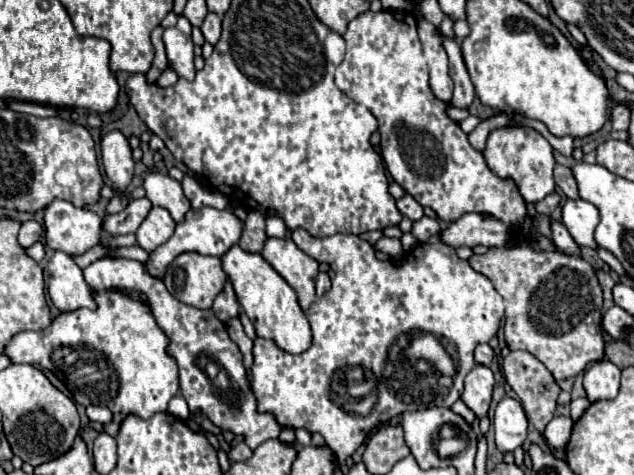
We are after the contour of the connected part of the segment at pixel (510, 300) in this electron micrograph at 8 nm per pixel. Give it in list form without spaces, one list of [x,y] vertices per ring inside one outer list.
[[[513,246],[513,248],[489,248],[481,256],[471,256],[469,264],[487,274],[499,294],[505,300],[505,340],[511,350],[527,350],[539,362],[547,366],[547,370],[555,376],[555,380],[575,378],[585,370],[587,364],[599,362],[605,358],[605,342],[601,334],[601,286],[597,282],[595,270],[589,262],[579,256],[569,256],[561,252],[537,252],[529,246]]]

